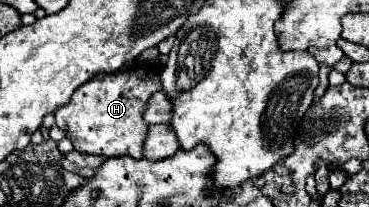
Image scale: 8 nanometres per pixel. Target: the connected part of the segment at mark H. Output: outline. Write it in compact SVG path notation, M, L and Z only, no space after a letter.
M146 64L146 68L126 68L118 70L116 74L98 74L96 80L84 82L74 94L72 100L56 110L56 124L66 132L66 136L74 142L74 148L82 154L100 154L106 158L112 156L132 156L132 158L142 158L142 146L146 142L148 134L148 122L144 122L144 106L148 104L148 98L156 92L162 90L160 82L160 70L156 64Z

